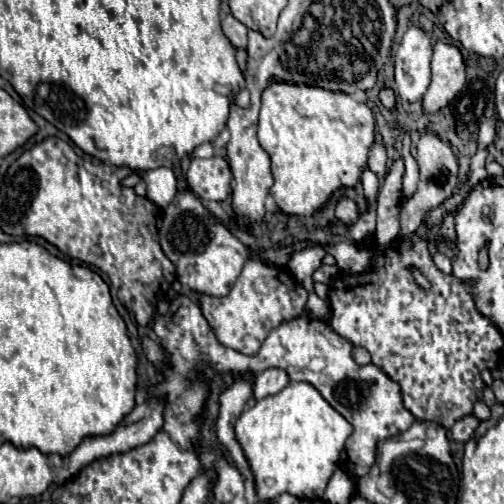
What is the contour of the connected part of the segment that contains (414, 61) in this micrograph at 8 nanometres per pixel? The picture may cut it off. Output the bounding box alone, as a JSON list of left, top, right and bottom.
[394,27,432,101]

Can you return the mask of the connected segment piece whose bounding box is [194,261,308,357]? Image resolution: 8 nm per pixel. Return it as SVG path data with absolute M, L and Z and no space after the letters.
M248 261L226 297L210 297L204 293L194 293L200 301L202 313L208 319L216 339L224 347L232 347L244 355L256 355L264 337L284 321L296 319L306 311L308 291L296 277L284 267L268 267L262 261Z

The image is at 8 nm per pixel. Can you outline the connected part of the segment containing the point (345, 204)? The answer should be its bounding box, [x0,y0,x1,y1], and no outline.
[336,199,358,223]

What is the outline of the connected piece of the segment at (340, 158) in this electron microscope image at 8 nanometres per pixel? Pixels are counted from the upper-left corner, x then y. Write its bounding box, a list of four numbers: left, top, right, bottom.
[258,81,376,217]

